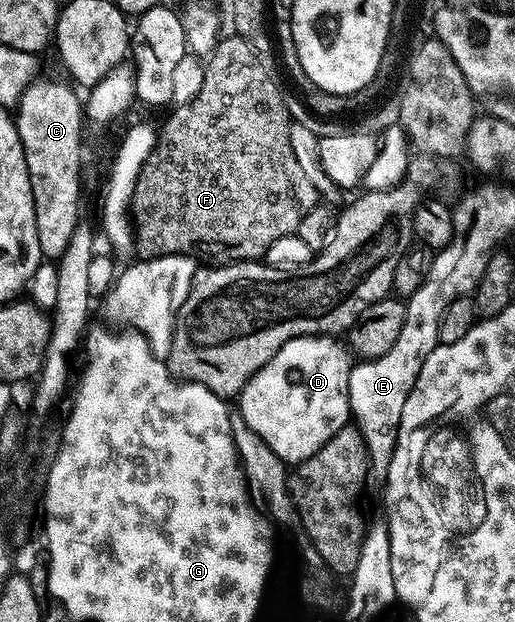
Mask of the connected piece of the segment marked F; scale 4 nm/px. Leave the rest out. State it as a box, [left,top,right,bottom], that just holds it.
[129,36,319,263]

